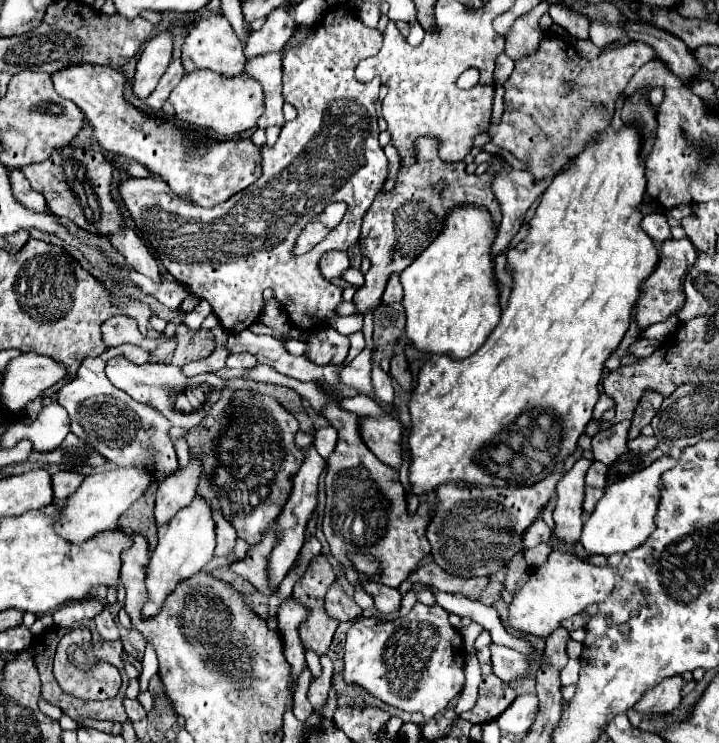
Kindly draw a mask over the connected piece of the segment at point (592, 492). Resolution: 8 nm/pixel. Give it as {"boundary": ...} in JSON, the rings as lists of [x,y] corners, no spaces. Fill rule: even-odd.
{"boundary":[[[587,487],[585,489],[587,491],[587,495],[585,495],[585,503],[583,503],[583,511],[589,515],[589,513],[593,513],[593,509],[595,509],[595,505],[599,503],[599,497],[603,497],[603,489],[595,489],[595,487]]]}

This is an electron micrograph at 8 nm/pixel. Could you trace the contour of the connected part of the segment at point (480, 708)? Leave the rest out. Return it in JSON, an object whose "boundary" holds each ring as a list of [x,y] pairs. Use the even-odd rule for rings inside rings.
{"boundary":[[[483,647],[481,651],[477,651],[477,659],[479,659],[481,673],[483,673],[483,681],[479,685],[479,697],[477,697],[475,707],[463,713],[461,717],[471,723],[487,723],[487,721],[497,719],[513,703],[517,695],[505,681],[501,681],[493,673],[491,659],[489,659],[489,647]]]}

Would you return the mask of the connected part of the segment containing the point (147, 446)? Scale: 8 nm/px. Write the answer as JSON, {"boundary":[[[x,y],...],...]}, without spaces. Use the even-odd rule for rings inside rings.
{"boundary":[[[129,343],[109,347],[99,357],[83,359],[75,379],[57,391],[59,403],[69,411],[71,431],[115,465],[125,467],[125,465],[145,463],[145,459],[151,459],[155,475],[159,479],[165,475],[171,475],[179,467],[173,441],[169,437],[169,429],[173,425],[157,409],[151,409],[151,405],[143,405],[131,399],[121,389],[117,389],[115,385],[111,385],[103,369],[105,369],[105,363],[117,355],[125,355],[135,365],[149,363],[149,353]]]}

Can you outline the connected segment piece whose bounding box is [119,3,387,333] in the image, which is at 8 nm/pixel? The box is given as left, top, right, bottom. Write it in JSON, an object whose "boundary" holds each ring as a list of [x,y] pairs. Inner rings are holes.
{"boundary":[[[337,5],[327,11],[319,25],[309,31],[303,47],[289,49],[283,57],[283,97],[297,109],[297,119],[285,123],[281,135],[273,147],[263,145],[263,175],[245,191],[235,193],[235,197],[205,209],[187,199],[165,191],[165,181],[159,177],[129,177],[119,183],[119,195],[127,207],[135,227],[143,237],[147,237],[157,259],[165,269],[189,287],[193,295],[209,301],[213,313],[219,317],[225,329],[235,329],[241,333],[253,325],[265,311],[263,289],[273,289],[277,303],[287,309],[293,327],[303,333],[313,333],[311,327],[321,327],[329,319],[337,317],[337,307],[341,305],[343,289],[329,283],[319,275],[321,253],[337,249],[349,251],[359,245],[361,221],[367,209],[373,205],[375,197],[387,179],[387,157],[377,141],[377,113],[375,103],[379,99],[381,81],[373,79],[369,83],[359,83],[355,79],[355,67],[359,61],[379,53],[383,45],[383,35],[377,29],[365,27],[351,11],[349,5]],[[345,201],[349,205],[343,223],[339,223],[311,253],[295,255],[293,247],[297,237],[303,233],[307,223],[319,215],[329,203]]]}

